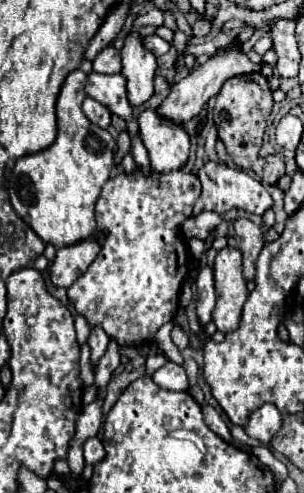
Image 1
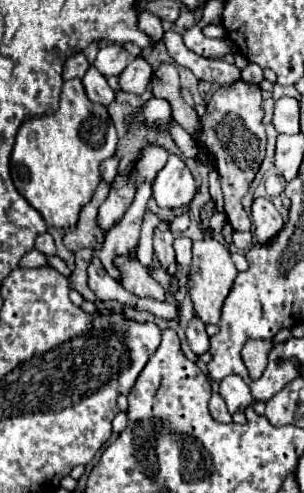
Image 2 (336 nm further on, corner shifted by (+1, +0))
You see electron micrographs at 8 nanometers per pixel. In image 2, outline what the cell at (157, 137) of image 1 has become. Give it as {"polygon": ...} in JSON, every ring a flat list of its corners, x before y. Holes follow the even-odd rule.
{"polygon":[[172,155,164,169,156,175,154,183,154,197,158,207,162,209,176,209,190,205,194,193,196,193,196,181,190,173,190,169,184,165,184,161,176,155]]}

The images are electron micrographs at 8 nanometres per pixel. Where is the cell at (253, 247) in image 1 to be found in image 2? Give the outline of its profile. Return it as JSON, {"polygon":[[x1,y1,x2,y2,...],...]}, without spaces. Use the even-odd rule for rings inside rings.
{"polygon":[[242,79,226,87,222,85,208,101,206,113,200,117,198,145,210,153,212,163,220,175,224,211,234,231,250,231,252,225,248,213,242,207,242,197,246,195,250,183,254,181,266,153,266,129,262,117,264,109,260,89]]}

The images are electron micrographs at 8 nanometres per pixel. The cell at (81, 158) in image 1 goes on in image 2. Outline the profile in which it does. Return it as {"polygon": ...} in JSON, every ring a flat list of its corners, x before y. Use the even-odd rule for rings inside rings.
{"polygon":[[68,79,62,85,60,107,52,115,38,115,26,119,16,135,16,145,10,157,10,173,16,189,28,199,28,203,44,217,46,225,58,229,70,229,76,225,80,209,88,203,100,183,98,165,102,159,114,155,116,151,116,129,108,117,108,109,100,103,92,103,86,97,84,85,80,79]]}

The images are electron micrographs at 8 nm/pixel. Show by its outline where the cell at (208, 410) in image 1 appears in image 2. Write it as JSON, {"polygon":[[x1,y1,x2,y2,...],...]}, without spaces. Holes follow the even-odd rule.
{"polygon":[[214,393,212,399,210,399,210,413,212,413,212,417,214,417,216,421,220,421,220,423,230,423,230,421,232,421,232,415,228,413,224,399,222,399,218,393]]}

